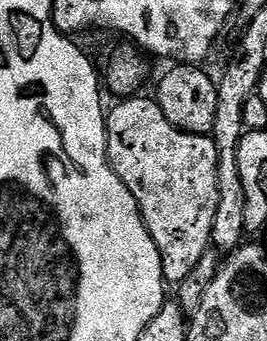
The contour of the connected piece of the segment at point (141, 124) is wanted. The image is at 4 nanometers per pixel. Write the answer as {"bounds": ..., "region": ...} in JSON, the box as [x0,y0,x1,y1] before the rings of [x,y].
{"bounds":[105,96,219,284],"region":[[[129,96],[118,104],[114,110],[108,111],[105,119],[105,135],[107,136],[107,152],[109,153],[109,162],[113,166],[113,171],[119,176],[119,180],[123,180],[123,184],[127,184],[127,188],[131,192],[131,196],[135,196],[138,208],[141,209],[141,219],[145,222],[145,227],[149,230],[151,240],[155,240],[155,248],[161,257],[161,267],[163,268],[163,276],[166,283],[179,284],[191,272],[191,268],[195,268],[195,264],[199,264],[200,257],[203,252],[207,252],[211,248],[211,228],[215,224],[215,204],[219,204],[219,160],[217,159],[217,149],[213,143],[212,137],[204,134],[188,134],[179,128],[175,128],[168,120],[167,116],[163,116],[163,108],[159,108],[159,104],[152,97],[141,98],[142,96]]]}

